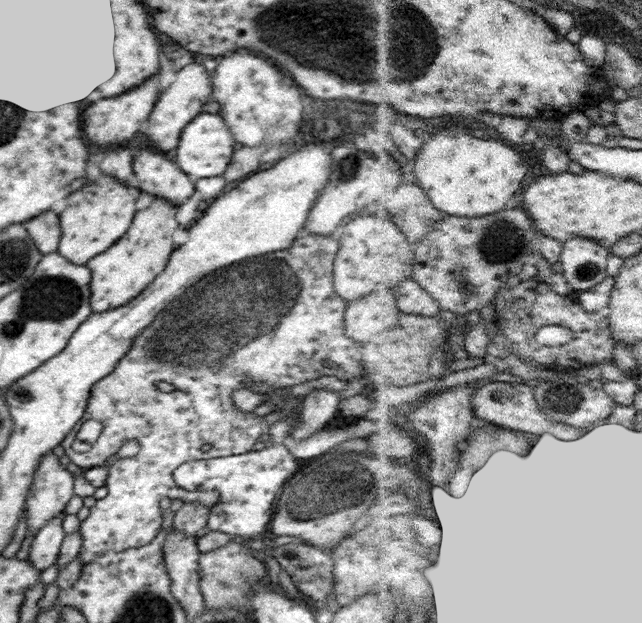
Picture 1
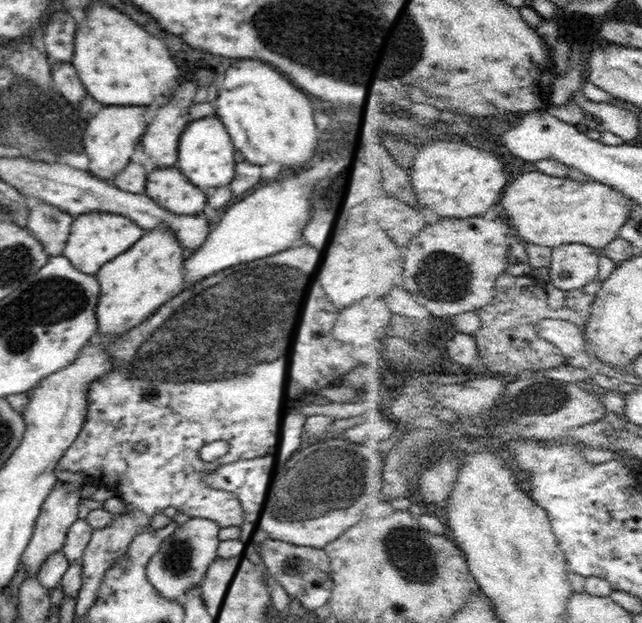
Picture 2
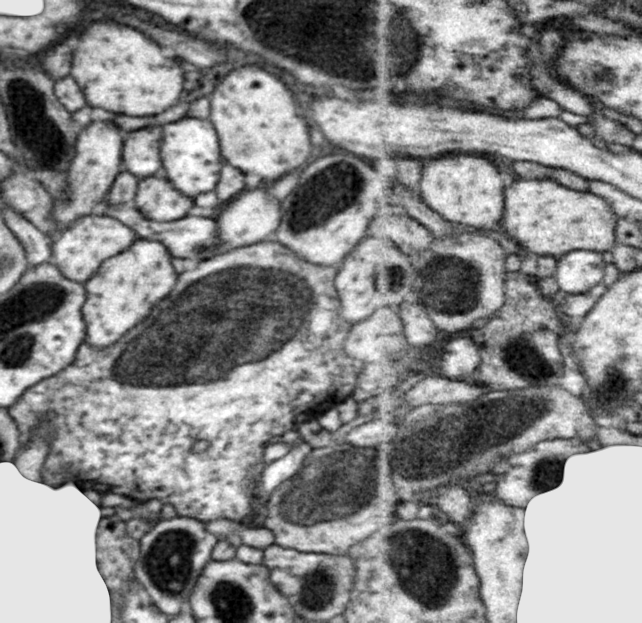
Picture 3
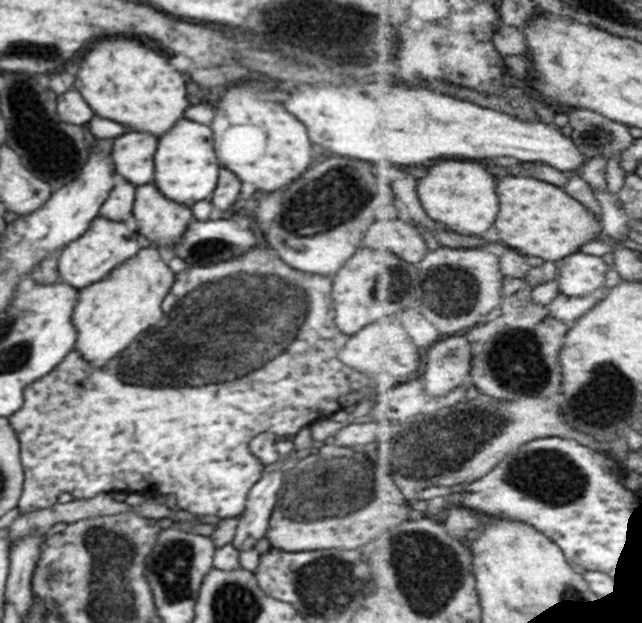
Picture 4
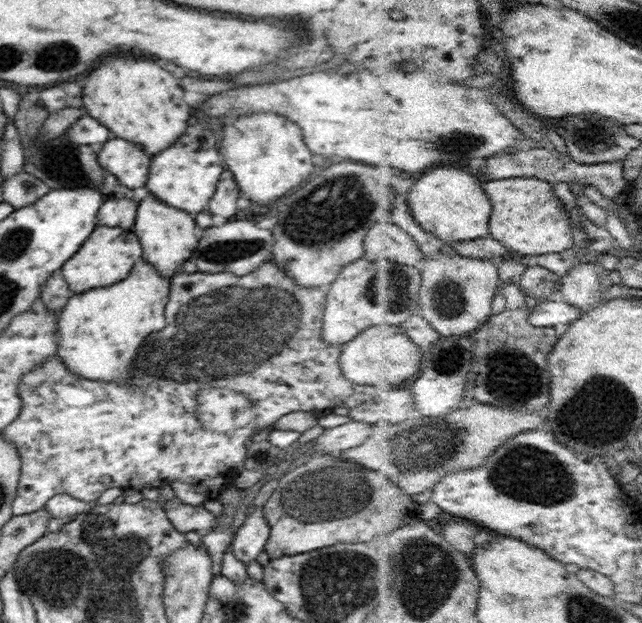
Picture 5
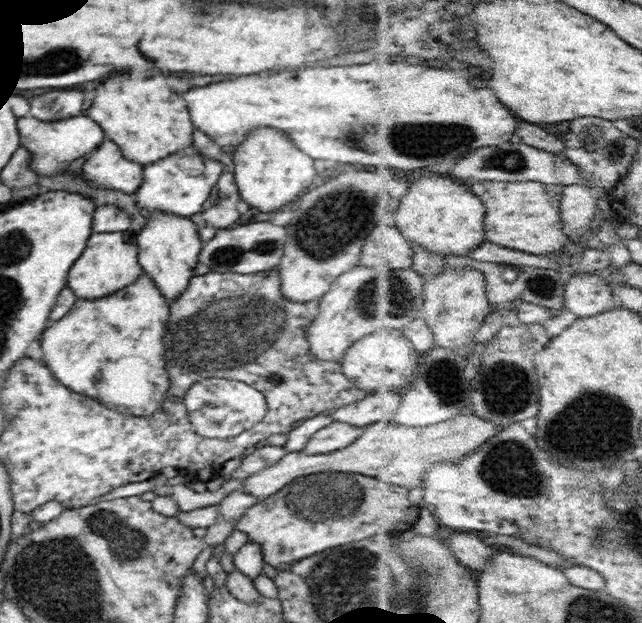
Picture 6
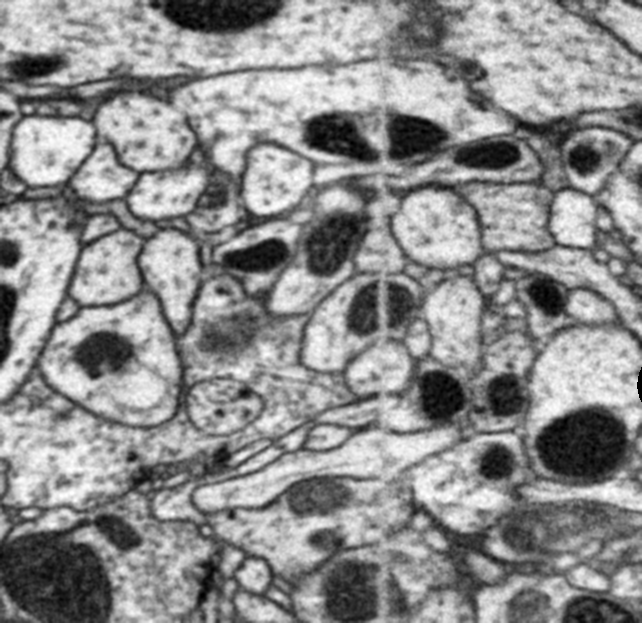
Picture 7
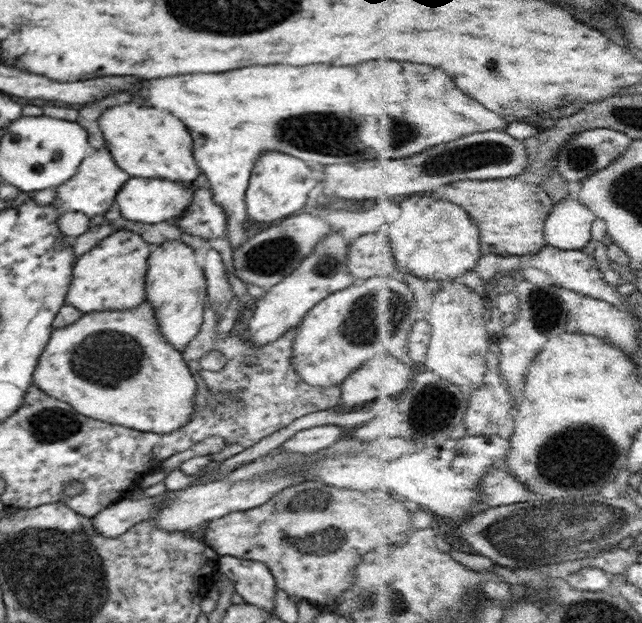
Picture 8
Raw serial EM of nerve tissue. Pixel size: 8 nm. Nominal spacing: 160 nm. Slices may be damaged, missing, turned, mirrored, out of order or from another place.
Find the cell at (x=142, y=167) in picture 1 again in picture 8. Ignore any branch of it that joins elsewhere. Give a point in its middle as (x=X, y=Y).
(x=177, y=287)

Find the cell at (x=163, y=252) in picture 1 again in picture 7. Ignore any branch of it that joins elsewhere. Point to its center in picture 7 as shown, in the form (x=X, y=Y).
(x=122, y=362)

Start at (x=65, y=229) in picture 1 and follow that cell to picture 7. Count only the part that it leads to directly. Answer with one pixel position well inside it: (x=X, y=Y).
(x=107, y=272)

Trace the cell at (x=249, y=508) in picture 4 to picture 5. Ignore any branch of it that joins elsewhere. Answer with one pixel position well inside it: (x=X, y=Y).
(x=251, y=540)

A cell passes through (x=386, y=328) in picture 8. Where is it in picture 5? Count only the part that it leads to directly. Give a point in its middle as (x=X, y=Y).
(x=367, y=294)

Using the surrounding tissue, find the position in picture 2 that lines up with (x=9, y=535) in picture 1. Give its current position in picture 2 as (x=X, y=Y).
(x=17, y=538)

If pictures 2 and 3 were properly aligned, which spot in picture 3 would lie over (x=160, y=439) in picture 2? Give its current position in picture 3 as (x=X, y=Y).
(x=151, y=436)

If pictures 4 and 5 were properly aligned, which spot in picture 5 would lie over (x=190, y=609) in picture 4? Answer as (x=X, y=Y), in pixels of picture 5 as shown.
(x=190, y=609)

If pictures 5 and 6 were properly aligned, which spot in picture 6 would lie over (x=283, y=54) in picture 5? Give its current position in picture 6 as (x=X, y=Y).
(x=283, y=54)

